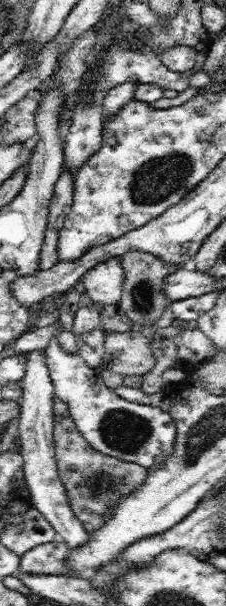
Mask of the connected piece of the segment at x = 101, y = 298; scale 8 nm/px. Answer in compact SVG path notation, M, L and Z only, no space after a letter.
M110 257L101 260L95 267L87 270L80 280L94 304L118 306L121 301L121 288L124 282L124 267L121 258Z

